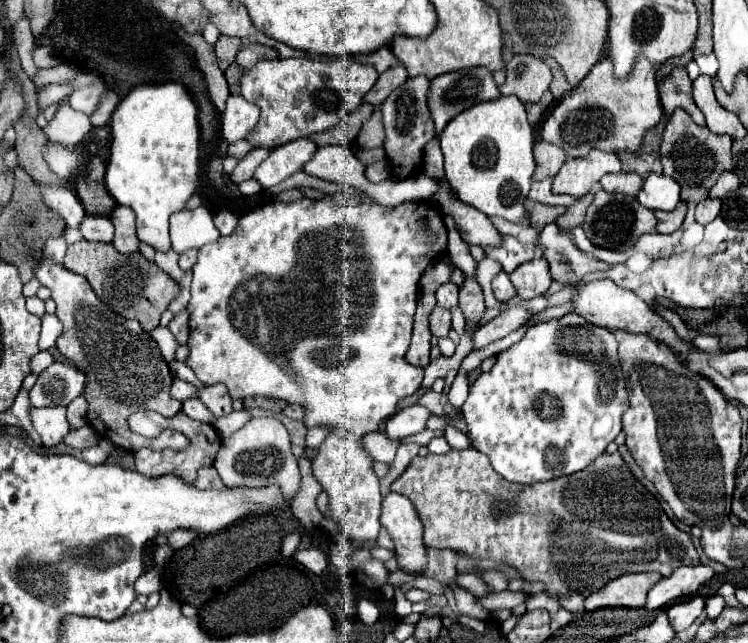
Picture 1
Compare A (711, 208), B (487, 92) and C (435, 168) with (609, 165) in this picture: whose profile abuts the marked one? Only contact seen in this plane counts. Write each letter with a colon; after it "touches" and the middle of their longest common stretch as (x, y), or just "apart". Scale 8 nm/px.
A: apart
B: apart
C: apart

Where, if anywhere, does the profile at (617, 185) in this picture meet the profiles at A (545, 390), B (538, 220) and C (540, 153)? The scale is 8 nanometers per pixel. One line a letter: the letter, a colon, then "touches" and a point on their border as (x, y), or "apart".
A: apart
B: apart
C: apart

